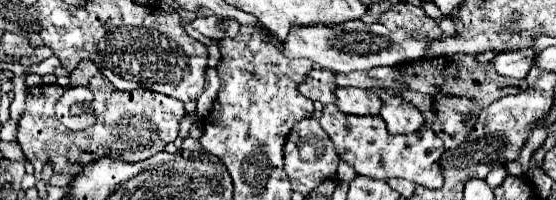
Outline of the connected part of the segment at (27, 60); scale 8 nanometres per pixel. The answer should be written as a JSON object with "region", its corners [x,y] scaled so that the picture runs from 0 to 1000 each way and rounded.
{"region":[[[70,230],[61,240],[61,280],[41,285],[38,290],[36,310],[49,330],[54,330],[63,315],[72,315],[77,300],[92,285],[94,275],[95,265],[90,240],[83,230]]]}

